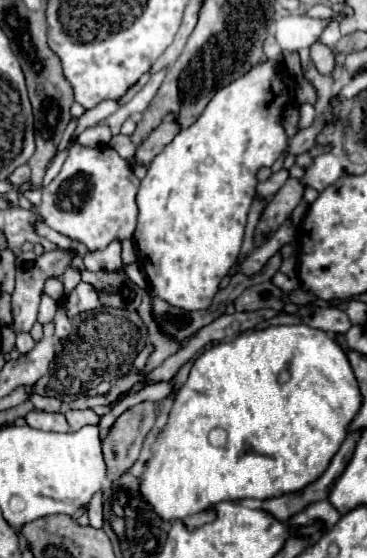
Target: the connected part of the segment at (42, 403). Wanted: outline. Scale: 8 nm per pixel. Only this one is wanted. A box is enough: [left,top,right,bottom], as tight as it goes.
[30,396,62,412]

